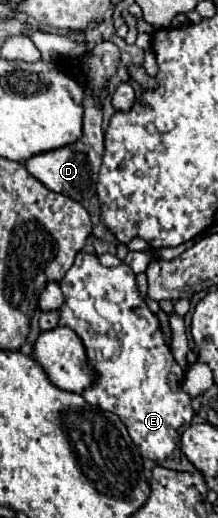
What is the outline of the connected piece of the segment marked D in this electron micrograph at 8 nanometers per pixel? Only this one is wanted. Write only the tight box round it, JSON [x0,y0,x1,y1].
[24,64,108,200]

